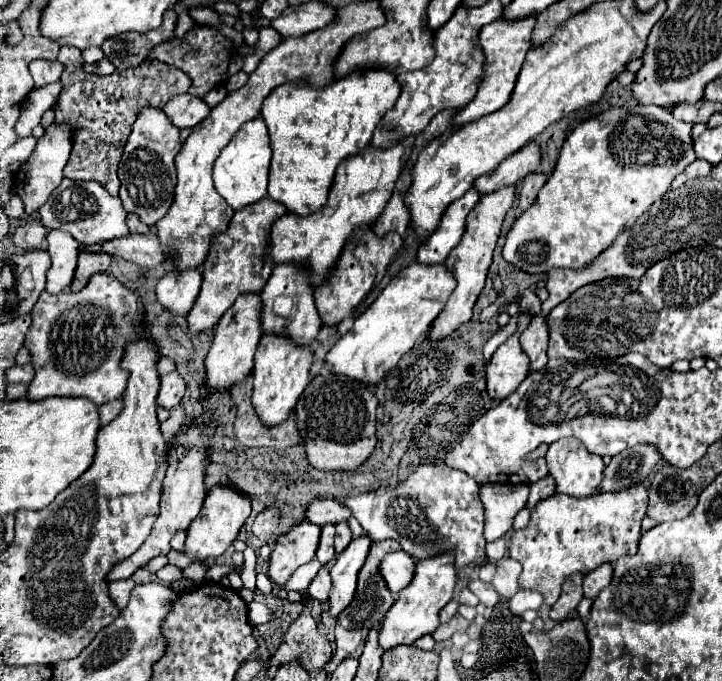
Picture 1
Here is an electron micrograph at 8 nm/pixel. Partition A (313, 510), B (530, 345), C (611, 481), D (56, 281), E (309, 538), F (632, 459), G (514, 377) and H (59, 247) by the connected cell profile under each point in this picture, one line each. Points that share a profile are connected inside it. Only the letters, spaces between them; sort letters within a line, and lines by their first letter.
A
B
C F
D H
E
G

